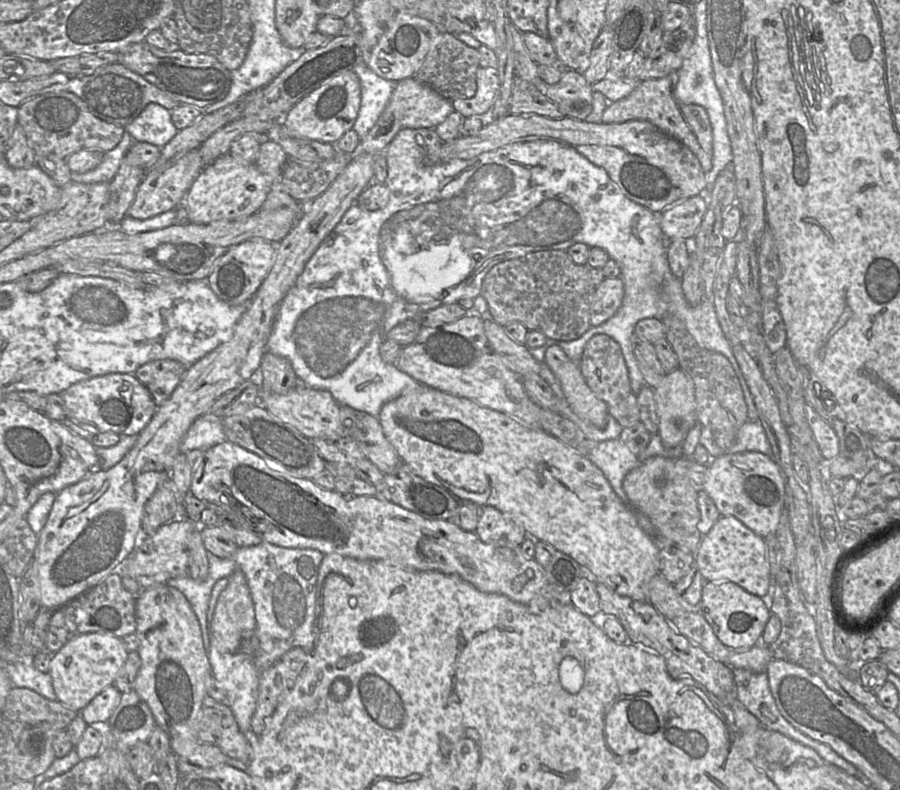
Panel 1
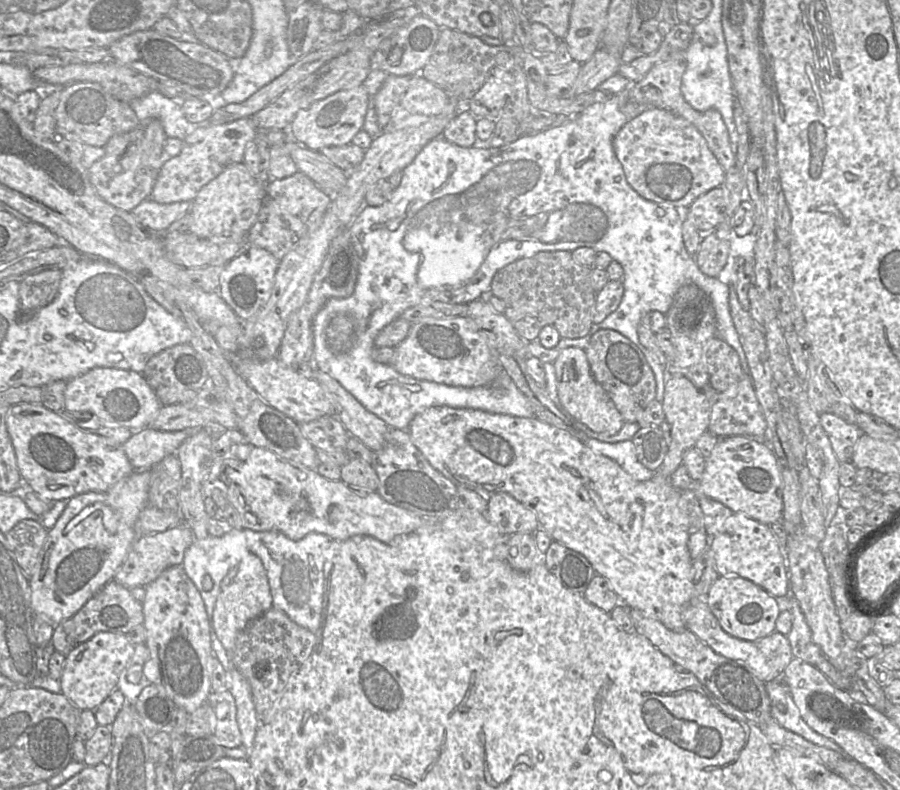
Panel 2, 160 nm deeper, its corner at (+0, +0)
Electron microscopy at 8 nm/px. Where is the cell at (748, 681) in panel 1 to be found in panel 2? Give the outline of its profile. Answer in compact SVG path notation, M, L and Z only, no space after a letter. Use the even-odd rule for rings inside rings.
M775 679L765 683L765 688L770 700L770 713L773 721L815 745L824 748L832 746L832 743L834 743L832 740L815 732L802 719L782 679Z

